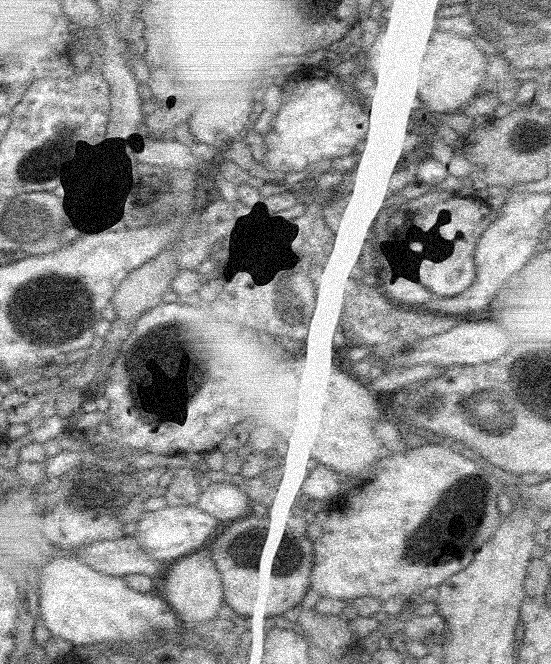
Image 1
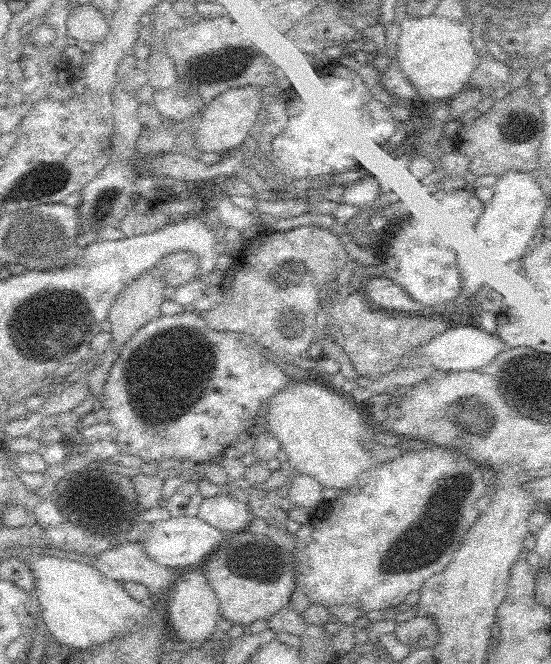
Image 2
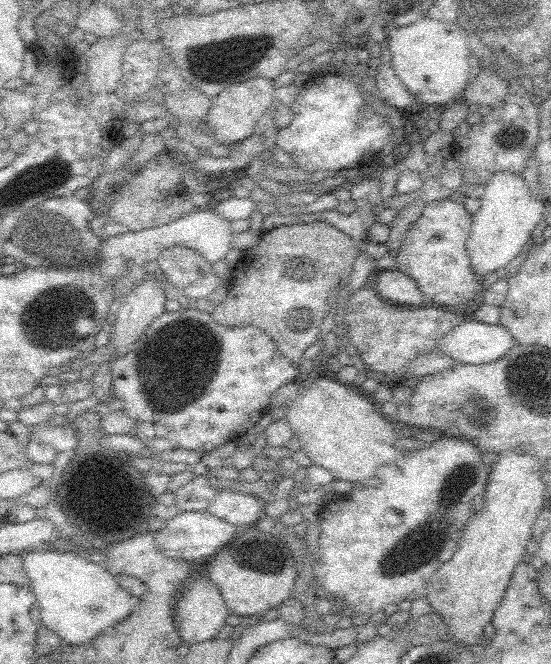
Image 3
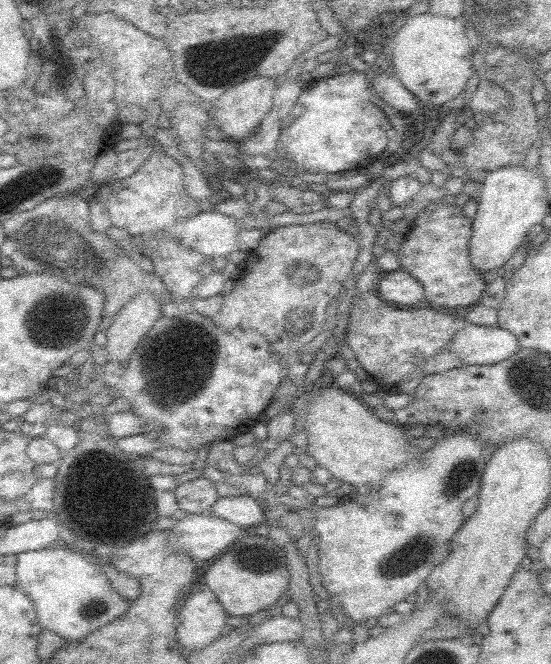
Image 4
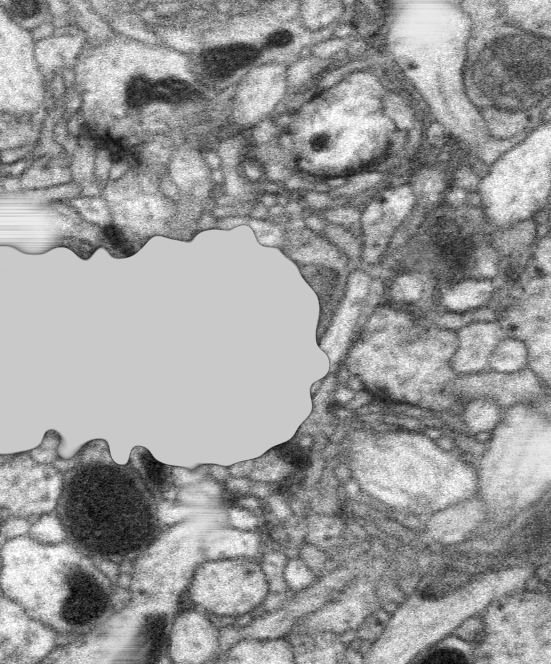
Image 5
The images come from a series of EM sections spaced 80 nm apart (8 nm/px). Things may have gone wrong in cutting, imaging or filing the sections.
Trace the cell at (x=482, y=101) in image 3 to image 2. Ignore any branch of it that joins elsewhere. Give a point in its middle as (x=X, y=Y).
(x=492, y=74)

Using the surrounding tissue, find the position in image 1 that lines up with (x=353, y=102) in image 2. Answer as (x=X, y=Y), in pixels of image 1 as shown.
(x=330, y=105)

